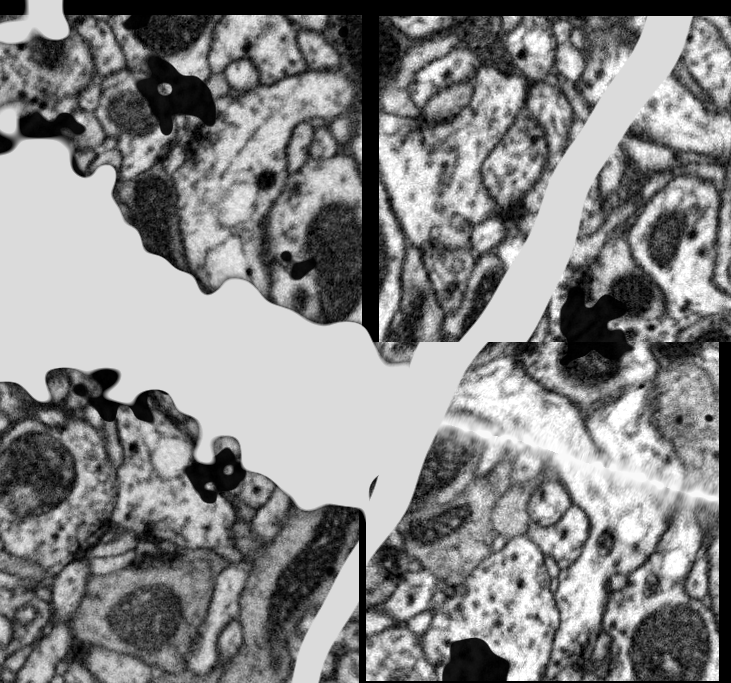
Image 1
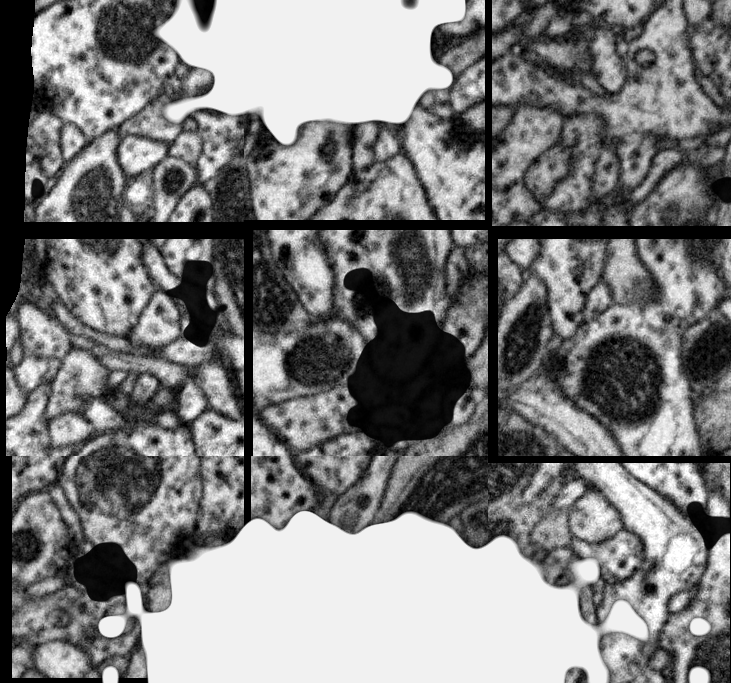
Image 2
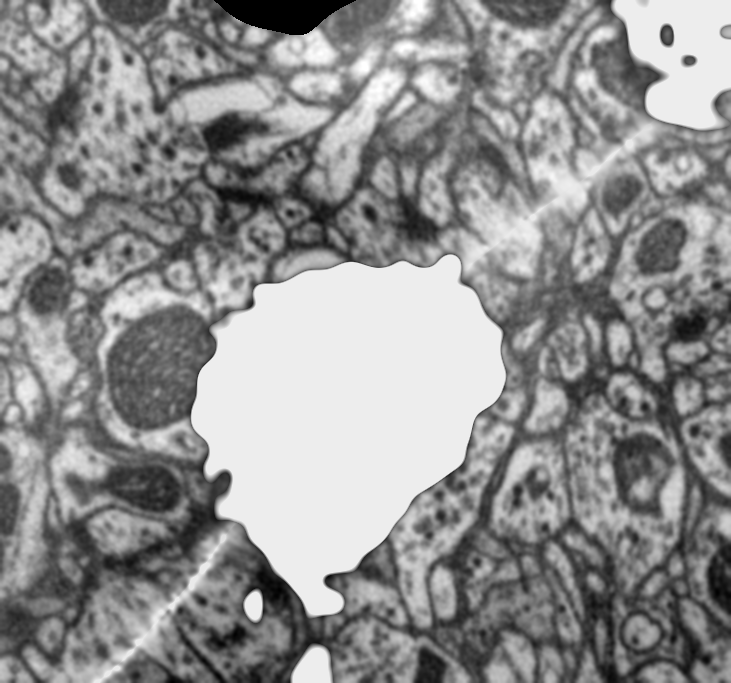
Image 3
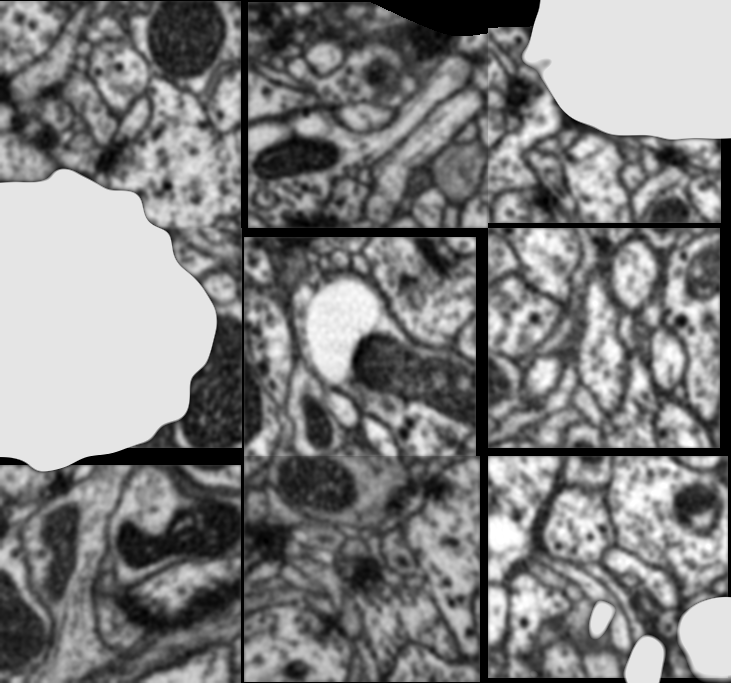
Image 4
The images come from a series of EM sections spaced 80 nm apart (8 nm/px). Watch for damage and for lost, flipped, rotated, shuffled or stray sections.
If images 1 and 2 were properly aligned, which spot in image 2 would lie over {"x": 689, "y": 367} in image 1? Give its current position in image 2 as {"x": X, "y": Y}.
{"x": 717, "y": 391}

